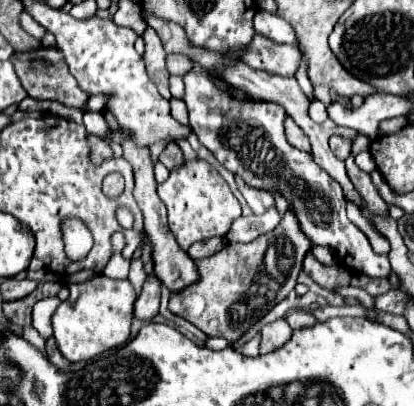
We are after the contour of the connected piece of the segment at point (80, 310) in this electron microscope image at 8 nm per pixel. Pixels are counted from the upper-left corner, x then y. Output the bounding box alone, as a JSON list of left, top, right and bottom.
[53,274,135,362]

